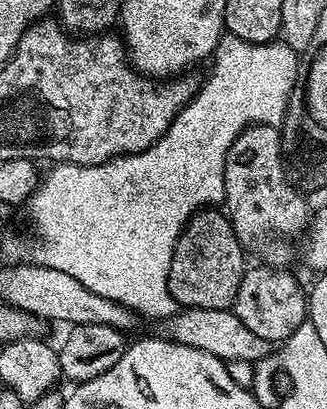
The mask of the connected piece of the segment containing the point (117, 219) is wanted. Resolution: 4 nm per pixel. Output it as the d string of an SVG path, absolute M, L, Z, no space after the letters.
M228 32L221 35L219 44L212 59L213 71L209 79L200 83L199 89L193 99L181 109L175 116L175 120L167 128L167 132L151 148L147 148L138 154L122 154L119 158L112 158L110 162L104 162L98 166L76 166L70 162L63 162L52 167L49 175L42 177L37 183L37 191L27 203L29 218L33 221L33 230L37 233L37 239L33 242L32 265L46 266L59 272L67 272L67 276L75 276L83 288L91 288L91 292L97 292L107 300L115 300L123 304L134 315L145 318L161 318L168 320L178 313L179 307L174 298L167 293L167 275L171 268L171 256L173 249L169 247L169 170L225 170L227 164L227 152L229 145L235 144L235 140L249 126L276 126L280 127L285 120L285 110L288 107L289 97L292 95L299 81L297 75L298 51L285 45L284 41L274 40L263 44L251 44L247 40L239 40L239 36Z

